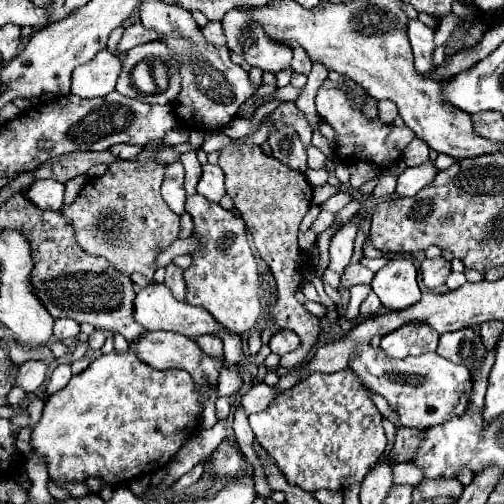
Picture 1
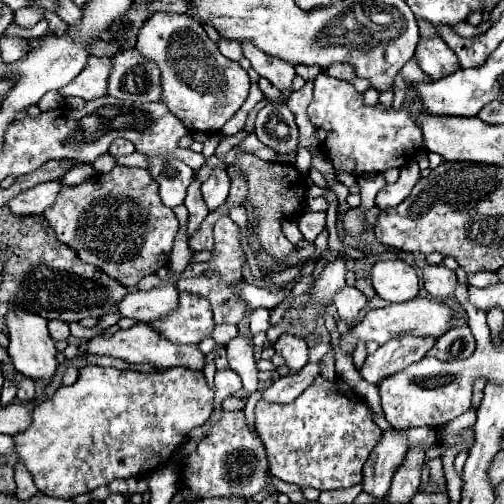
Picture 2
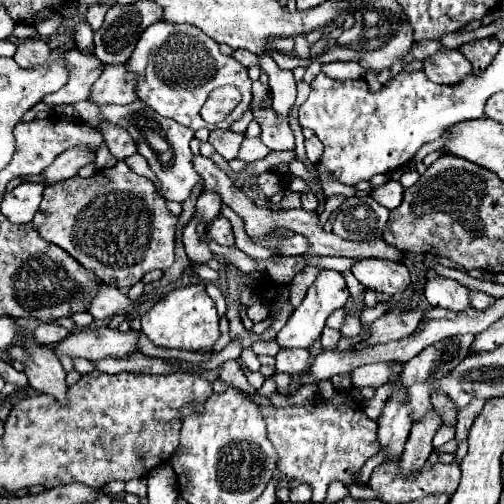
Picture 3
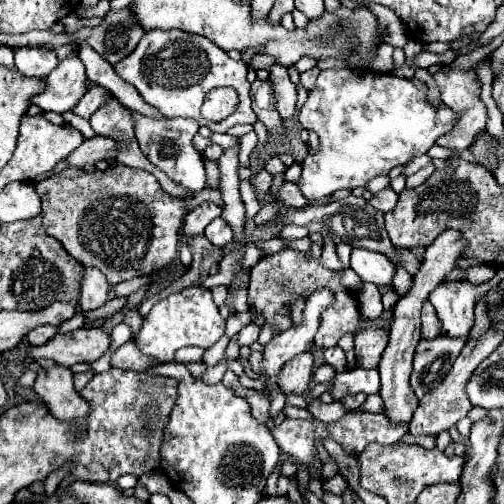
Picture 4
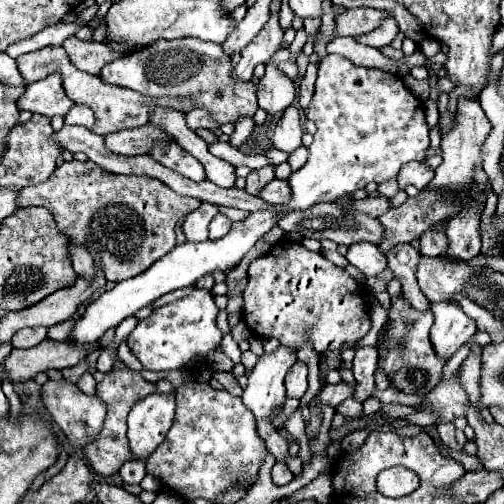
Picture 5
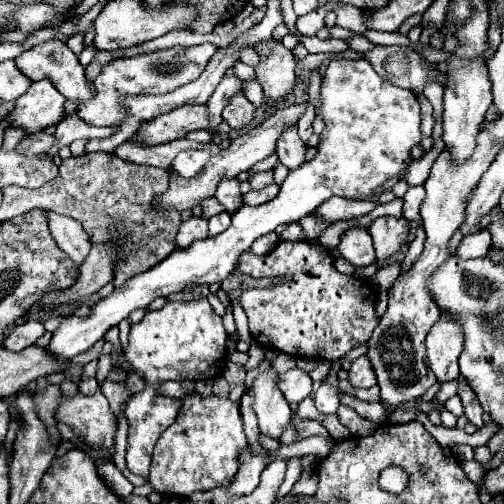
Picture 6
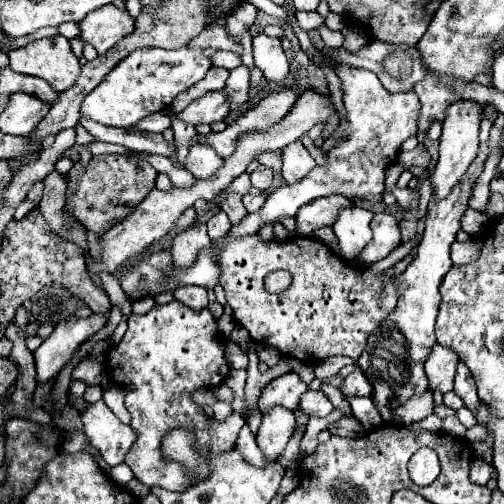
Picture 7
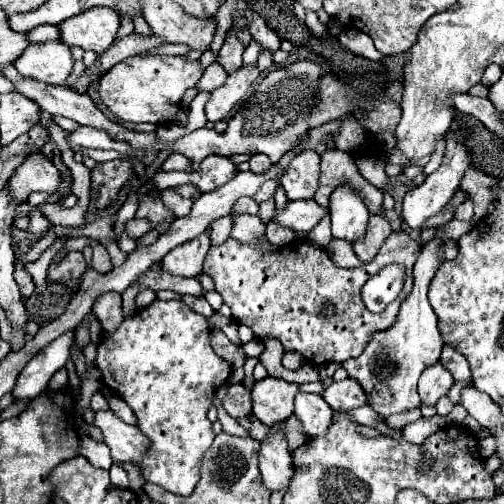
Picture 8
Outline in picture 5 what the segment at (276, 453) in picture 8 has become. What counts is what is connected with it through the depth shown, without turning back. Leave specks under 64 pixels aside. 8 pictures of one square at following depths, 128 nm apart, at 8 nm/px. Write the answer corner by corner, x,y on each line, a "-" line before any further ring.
280,346
276,352
264,354
258,360
242,394
244,406
256,416
256,420
270,420
272,414
284,406
284,376
296,360
296,350
288,346

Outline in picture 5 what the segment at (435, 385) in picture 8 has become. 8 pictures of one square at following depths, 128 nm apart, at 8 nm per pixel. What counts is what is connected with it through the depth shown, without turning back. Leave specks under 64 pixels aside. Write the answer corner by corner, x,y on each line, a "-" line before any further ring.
432,304
434,312
434,326
430,330
430,340
436,354
442,360
450,360
456,350
466,344
476,334
476,324
464,316
458,304

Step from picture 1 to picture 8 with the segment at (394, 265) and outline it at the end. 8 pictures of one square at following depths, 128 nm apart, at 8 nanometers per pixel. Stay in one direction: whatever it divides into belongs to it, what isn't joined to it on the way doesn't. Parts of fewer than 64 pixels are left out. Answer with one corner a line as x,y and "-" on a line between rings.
342,184
330,194
330,218
334,238
342,238
348,242
358,240
358,236
364,236
366,232
368,216
368,208
350,184

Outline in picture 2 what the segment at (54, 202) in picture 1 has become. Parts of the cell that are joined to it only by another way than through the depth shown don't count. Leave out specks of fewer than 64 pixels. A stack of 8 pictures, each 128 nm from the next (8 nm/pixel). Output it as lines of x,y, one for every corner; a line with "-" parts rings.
44,182
38,184
34,188
28,188
20,194
16,194
14,198
8,200
8,208
14,216
34,216
34,214
42,214
44,208
48,208
56,196
60,192
60,182

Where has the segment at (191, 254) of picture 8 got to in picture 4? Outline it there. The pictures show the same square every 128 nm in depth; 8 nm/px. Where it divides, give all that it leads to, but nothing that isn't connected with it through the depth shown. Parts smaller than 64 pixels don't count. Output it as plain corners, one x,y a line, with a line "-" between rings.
202,202
200,206
196,206
192,212
188,212
188,216
184,218
184,234
186,236
200,236
204,234
204,228
222,214
222,208
214,202

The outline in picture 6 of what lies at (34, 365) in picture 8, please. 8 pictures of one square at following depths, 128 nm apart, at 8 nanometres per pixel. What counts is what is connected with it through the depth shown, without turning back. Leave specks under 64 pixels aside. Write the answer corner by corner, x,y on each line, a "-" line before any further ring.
360,58
332,60
320,94
326,128
320,134
318,154
302,168
288,174
274,200
262,206
242,206
236,214
232,214
228,230
206,240
196,240
184,250
172,252
172,256
156,264
156,268
134,276
128,284
116,288
108,298
98,300
86,318
64,318
46,346
48,354
70,360
94,346
110,326
116,326
132,310
148,308
148,304
156,298
180,292
192,284
222,284
222,280
236,268
240,252
250,250
252,242
262,234
274,232
280,224
298,222
332,196
366,200
366,196
374,196
376,188
380,188
386,180
402,172
404,162
410,158
410,148
422,140
420,104
414,92
388,84
366,60

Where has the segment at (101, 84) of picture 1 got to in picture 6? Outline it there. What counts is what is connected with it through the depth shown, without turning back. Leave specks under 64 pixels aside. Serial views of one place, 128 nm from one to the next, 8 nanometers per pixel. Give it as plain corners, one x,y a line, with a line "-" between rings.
50,80
34,82
28,92
14,102
14,110
6,116
6,122
10,128
20,128
28,134
40,132
60,122
64,100

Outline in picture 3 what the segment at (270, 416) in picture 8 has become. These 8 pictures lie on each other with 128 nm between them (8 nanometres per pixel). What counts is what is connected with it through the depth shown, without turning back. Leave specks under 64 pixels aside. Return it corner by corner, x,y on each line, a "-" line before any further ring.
288,350
288,352
278,352
276,356
276,372
286,372
286,374
302,374
308,372
310,368
310,352
308,350

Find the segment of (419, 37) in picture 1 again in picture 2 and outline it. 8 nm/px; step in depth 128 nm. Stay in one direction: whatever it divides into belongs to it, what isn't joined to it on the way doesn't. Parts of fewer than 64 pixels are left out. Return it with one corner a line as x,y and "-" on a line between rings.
420,38
416,48
416,60
424,74
432,80
440,80
460,70
456,54
446,46
442,38

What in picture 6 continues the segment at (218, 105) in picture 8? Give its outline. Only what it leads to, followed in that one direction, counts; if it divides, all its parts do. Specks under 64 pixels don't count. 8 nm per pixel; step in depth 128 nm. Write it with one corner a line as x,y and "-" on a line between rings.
186,104
156,120
146,122
138,130
138,142
156,146
166,144
176,138
184,138
192,130
208,130
208,106
206,104

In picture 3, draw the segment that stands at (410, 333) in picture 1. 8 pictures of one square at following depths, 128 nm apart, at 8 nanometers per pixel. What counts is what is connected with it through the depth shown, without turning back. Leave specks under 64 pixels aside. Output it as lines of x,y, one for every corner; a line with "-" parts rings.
378,362
378,364
366,364
356,368
352,376
352,386
354,388
378,388
388,382
390,378
390,364
392,362

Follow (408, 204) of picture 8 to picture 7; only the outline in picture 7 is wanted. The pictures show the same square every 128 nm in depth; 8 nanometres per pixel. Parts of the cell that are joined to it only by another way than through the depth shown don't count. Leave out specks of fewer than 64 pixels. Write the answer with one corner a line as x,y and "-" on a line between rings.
460,100
456,104
448,106
448,120
444,120
442,136
440,136
440,158
430,174
430,186
432,196
436,200
442,200
448,196
448,192
460,182
468,166
478,154
478,128
480,128
480,104
470,100

